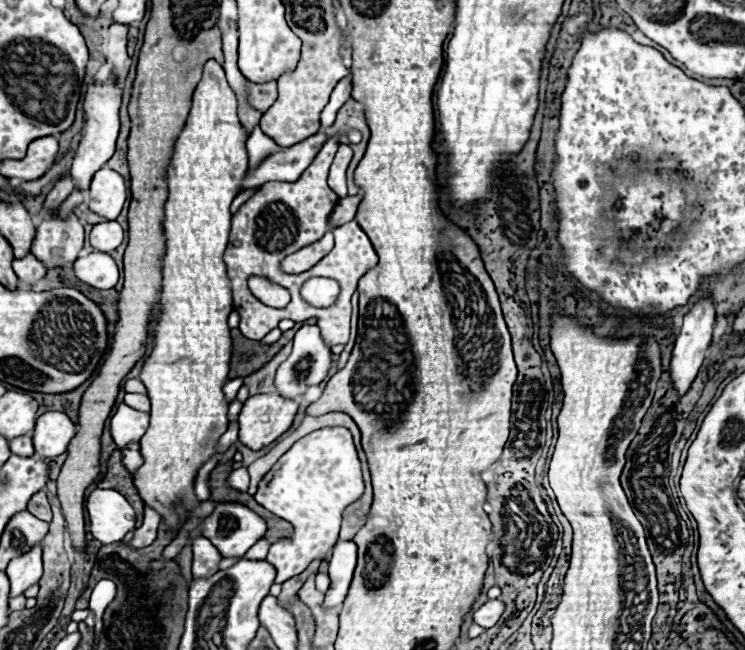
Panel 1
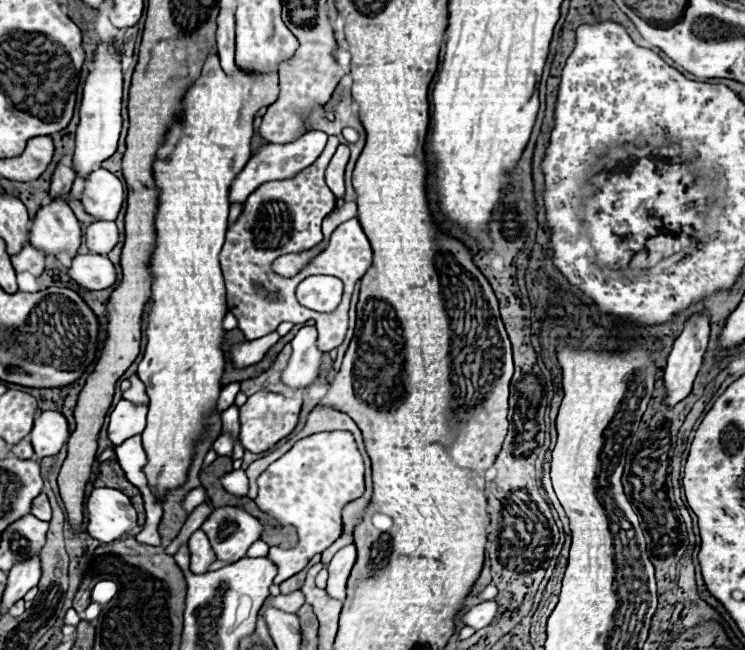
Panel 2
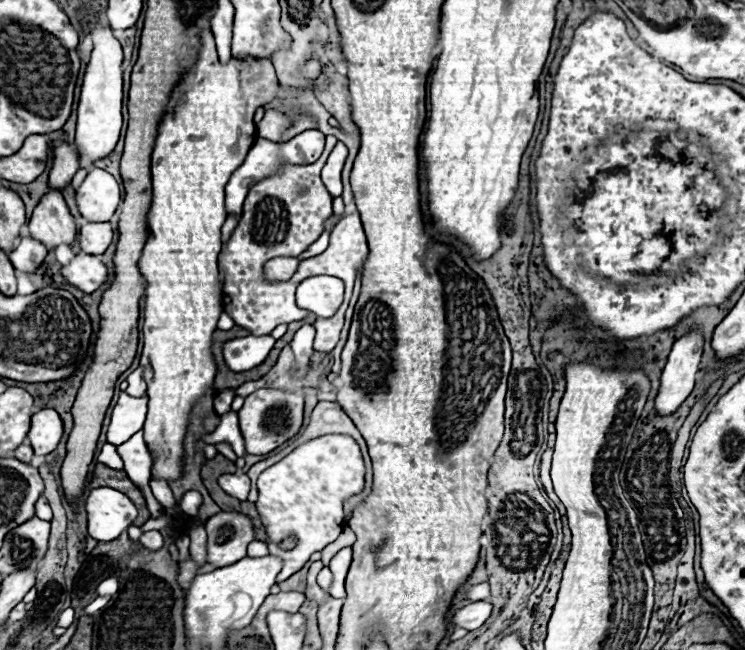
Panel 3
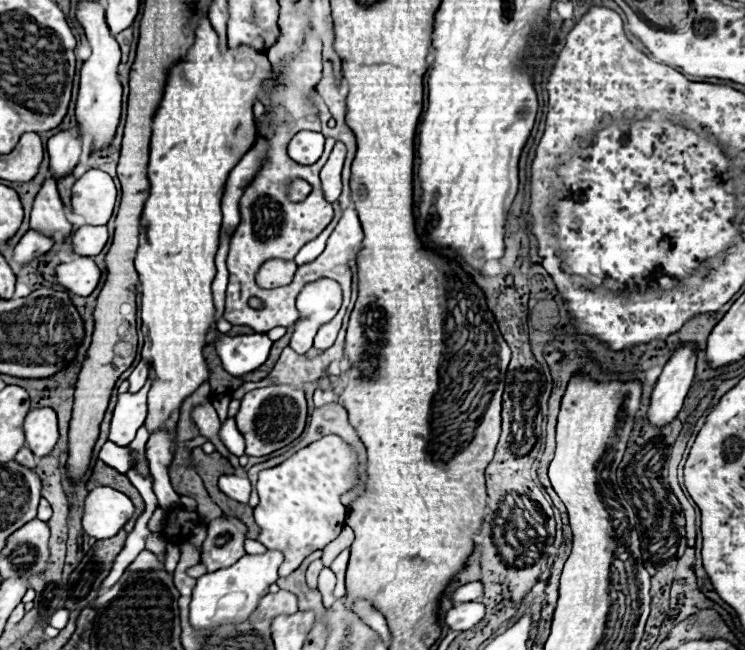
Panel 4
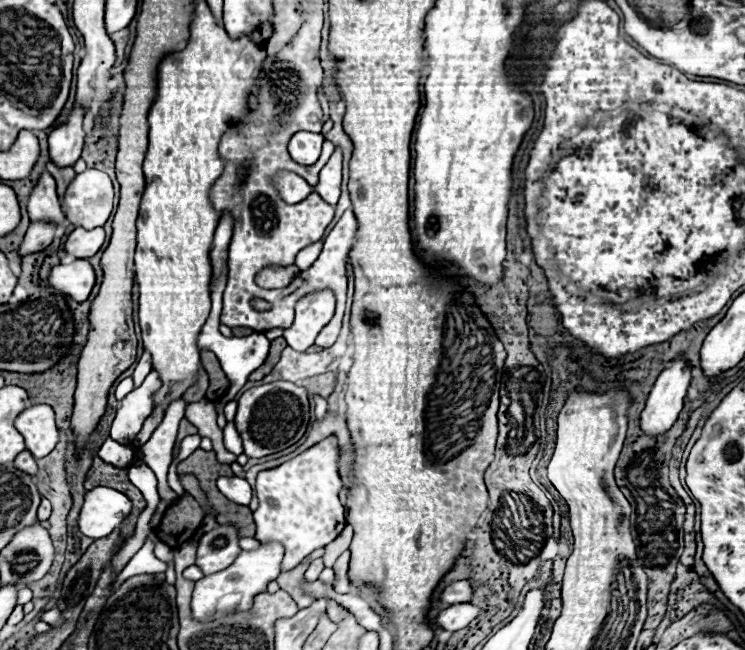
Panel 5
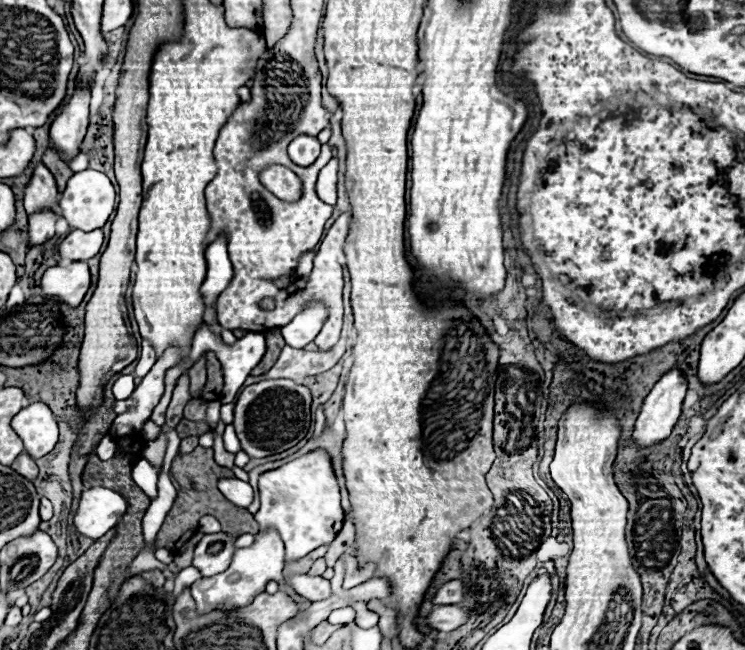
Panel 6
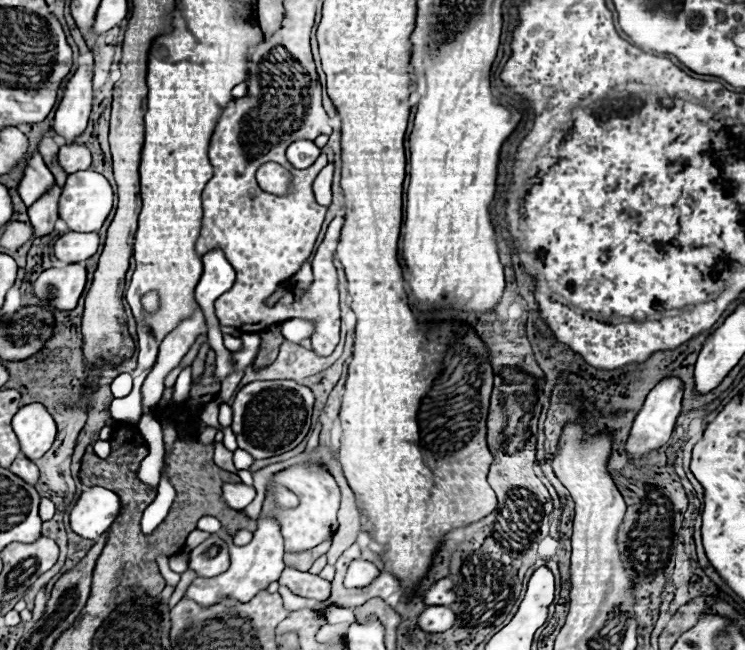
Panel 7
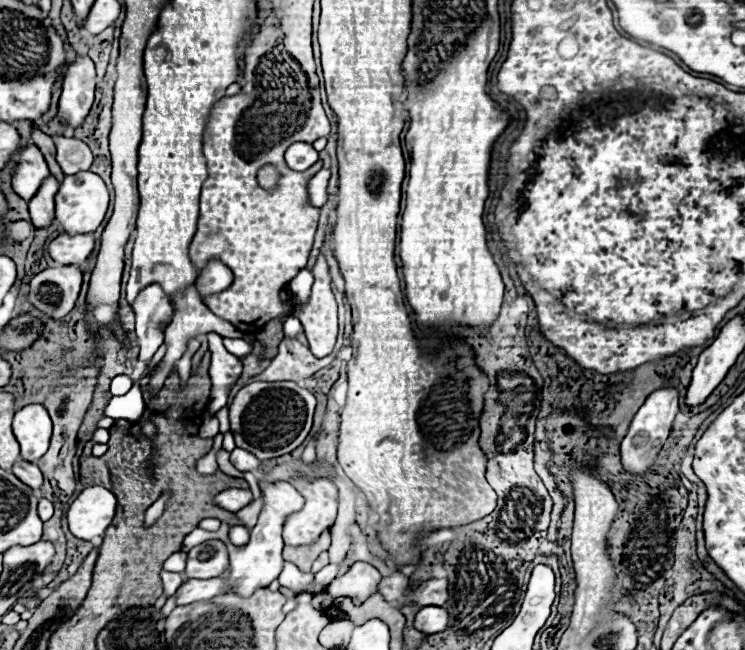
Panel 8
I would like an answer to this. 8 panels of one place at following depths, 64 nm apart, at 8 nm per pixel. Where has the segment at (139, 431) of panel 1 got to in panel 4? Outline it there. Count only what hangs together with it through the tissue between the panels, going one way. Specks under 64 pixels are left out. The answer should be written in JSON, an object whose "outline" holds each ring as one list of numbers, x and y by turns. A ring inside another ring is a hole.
{"outline":[[148,378,144,388,138,390,136,394,120,394,118,396,118,404,114,408,114,418,110,424,110,440,114,440,114,444,122,444,128,446,138,428,144,424,146,414,148,414,148,402,146,402,146,394,152,386,152,380]]}

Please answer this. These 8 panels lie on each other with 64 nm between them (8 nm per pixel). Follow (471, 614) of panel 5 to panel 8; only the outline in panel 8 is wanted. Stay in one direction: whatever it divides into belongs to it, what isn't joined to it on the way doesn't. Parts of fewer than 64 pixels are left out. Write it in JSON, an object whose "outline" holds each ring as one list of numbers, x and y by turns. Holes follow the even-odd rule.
{"outline":[[422,606,416,614,414,626,424,634,438,634,448,626,448,612,438,606]]}

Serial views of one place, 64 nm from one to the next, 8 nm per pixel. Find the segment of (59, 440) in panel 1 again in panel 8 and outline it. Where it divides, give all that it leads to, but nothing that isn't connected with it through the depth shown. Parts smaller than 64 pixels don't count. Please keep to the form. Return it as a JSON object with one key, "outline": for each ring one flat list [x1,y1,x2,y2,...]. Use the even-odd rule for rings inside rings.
{"outline":[[28,404,14,414,12,430,20,444,22,460,36,462,50,444,52,420,42,404]]}

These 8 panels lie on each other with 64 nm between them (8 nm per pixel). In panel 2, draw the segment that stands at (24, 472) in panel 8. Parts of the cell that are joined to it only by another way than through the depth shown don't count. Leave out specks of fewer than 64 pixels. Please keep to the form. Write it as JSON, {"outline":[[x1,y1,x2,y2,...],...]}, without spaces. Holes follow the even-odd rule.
{"outline":[[26,436,22,442,14,444,14,448,12,448,12,454,14,454,16,458,22,458,22,460,28,460,28,458,32,458,32,456,34,456,34,450,32,450,30,438]]}

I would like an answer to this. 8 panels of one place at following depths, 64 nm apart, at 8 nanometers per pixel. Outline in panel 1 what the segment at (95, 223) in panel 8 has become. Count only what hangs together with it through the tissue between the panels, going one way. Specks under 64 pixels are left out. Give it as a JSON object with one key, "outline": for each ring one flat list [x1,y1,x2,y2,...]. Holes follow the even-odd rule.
{"outline":[[100,168,94,174,90,188,84,196,84,202,94,214,100,214,108,220,116,220,126,202,126,182,118,172,110,168]]}

